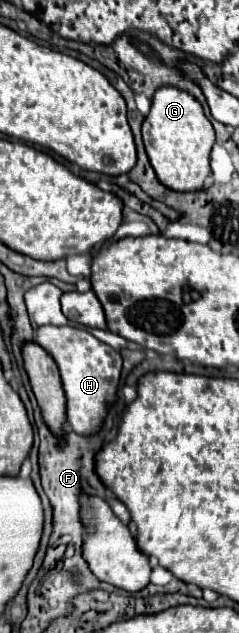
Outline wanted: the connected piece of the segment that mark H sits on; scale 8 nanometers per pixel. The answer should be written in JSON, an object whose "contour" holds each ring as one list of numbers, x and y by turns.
{"contour":[[41,326,35,342,49,352,61,372,63,390,67,396,67,422,75,434,95,436,101,432,109,408,117,402,117,386,121,378,121,354,99,342,83,328,75,326]]}

